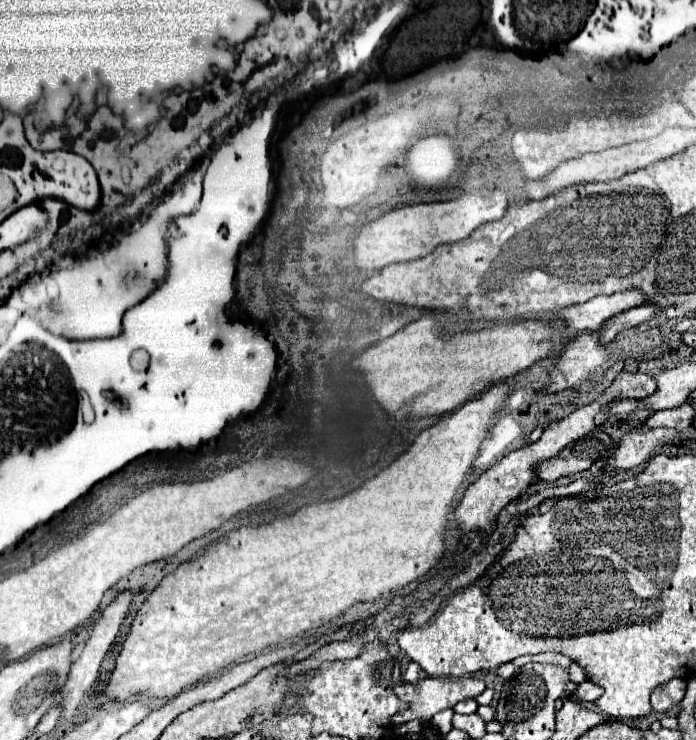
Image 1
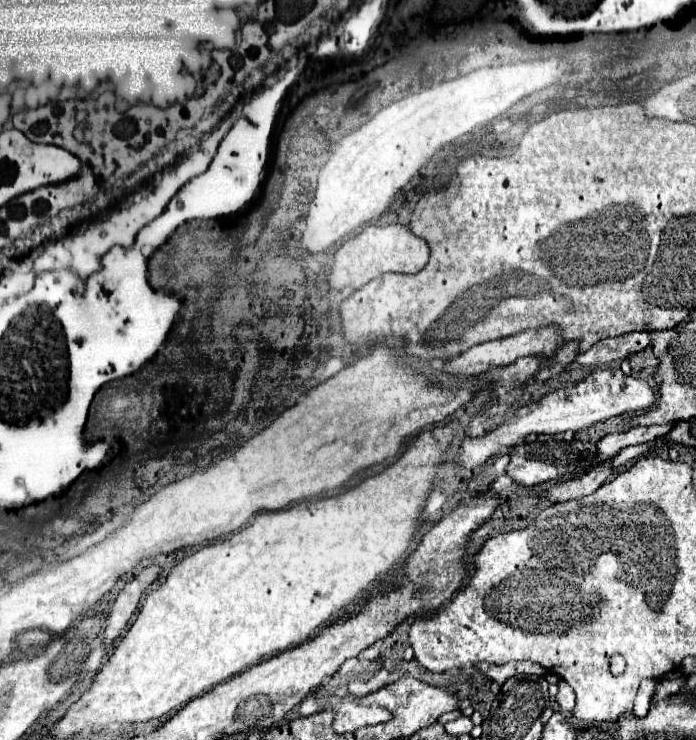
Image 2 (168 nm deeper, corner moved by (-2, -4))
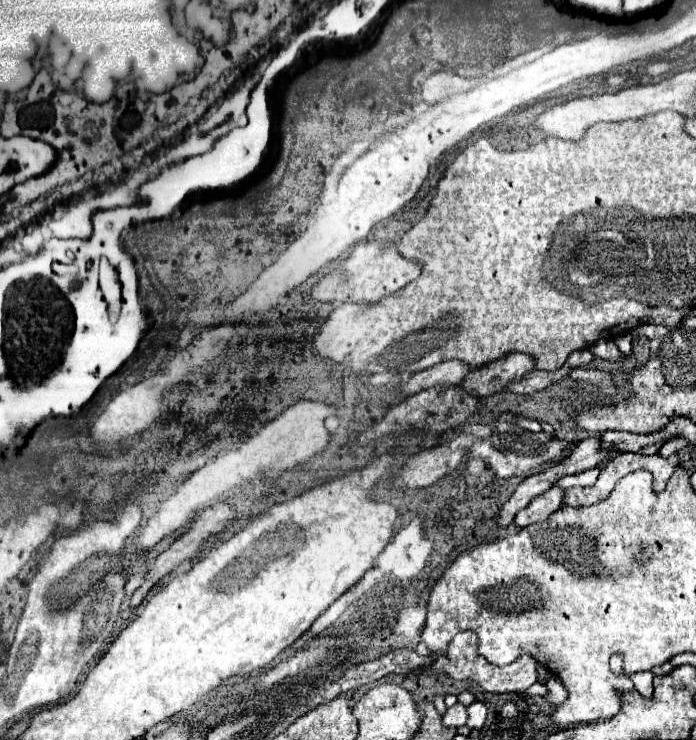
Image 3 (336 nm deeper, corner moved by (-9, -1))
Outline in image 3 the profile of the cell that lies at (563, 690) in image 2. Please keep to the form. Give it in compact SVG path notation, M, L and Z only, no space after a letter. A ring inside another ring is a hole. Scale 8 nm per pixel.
M552 675L546 683L544 683L544 687L548 689L548 693L546 693L546 701L548 703L552 703L552 705L558 705L560 701L564 701L566 699L566 691L564 691L564 685Z

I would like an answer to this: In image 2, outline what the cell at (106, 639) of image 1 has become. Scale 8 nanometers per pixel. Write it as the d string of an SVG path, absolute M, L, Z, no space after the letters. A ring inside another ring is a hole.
M159 566L143 568L141 574L135 576L131 582L127 582L125 588L119 592L119 596L115 598L115 602L111 606L111 614L107 618L107 626L105 626L103 638L101 638L105 650L113 646L113 640L119 636L119 632L125 628L125 624L133 616L143 590L157 578L157 574L159 574Z

